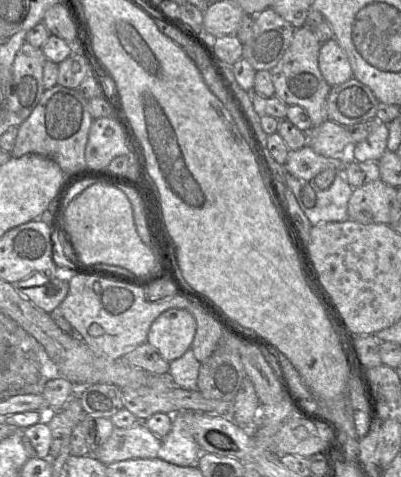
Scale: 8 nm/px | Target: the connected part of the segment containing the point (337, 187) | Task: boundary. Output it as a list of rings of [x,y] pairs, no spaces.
[[[338,173],[331,186],[319,189],[312,184],[316,193],[316,204],[312,208],[300,206],[312,226],[326,222],[344,222],[349,220],[348,201],[353,187],[342,173]]]

